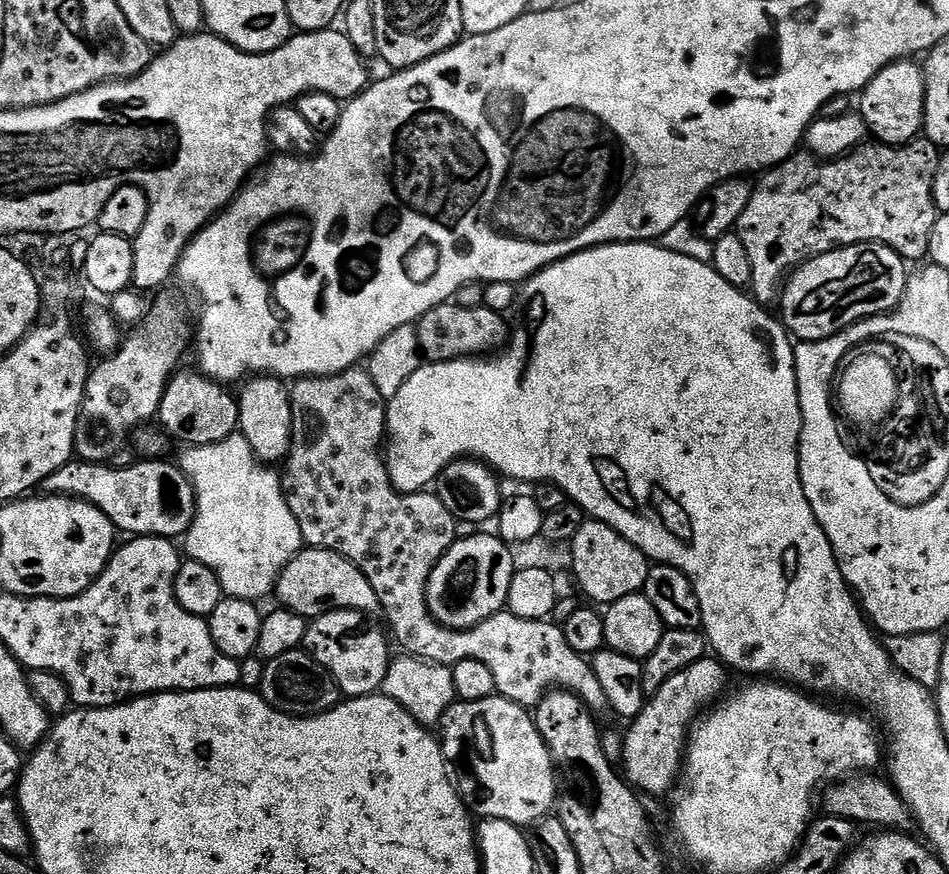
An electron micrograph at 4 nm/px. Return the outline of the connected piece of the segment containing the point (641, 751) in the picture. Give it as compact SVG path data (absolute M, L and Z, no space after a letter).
M701 658L669 677L659 689L651 693L650 699L627 725L628 733L622 736L622 772L633 789L660 796L673 787L672 763L675 760L677 763L681 755L686 729L725 691L724 672L725 665L719 660Z

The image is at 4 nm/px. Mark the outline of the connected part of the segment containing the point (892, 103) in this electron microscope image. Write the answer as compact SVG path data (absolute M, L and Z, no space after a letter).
M905 58L888 64L876 73L876 77L859 93L858 115L864 120L864 127L872 132L877 141L889 146L908 146L913 143L916 131L921 131L924 122L924 84L919 63Z

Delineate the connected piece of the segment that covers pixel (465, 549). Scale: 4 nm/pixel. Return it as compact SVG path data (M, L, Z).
M493 535L457 539L445 550L424 587L429 614L437 623L455 632L465 631L501 611L502 596L499 591L496 593L496 559L500 548L501 541Z

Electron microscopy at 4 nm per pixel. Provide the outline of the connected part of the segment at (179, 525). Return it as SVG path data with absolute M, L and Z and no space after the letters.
M148 458L144 464L132 464L129 468L108 468L107 463L86 464L83 462L69 462L62 465L50 478L46 478L42 485L43 491L52 498L75 498L84 501L85 504L92 504L98 509L104 519L112 523L117 533L129 532L129 537L137 536L162 536L165 538L181 537L189 523L194 500L189 481L182 472L172 463L156 464L155 459Z

